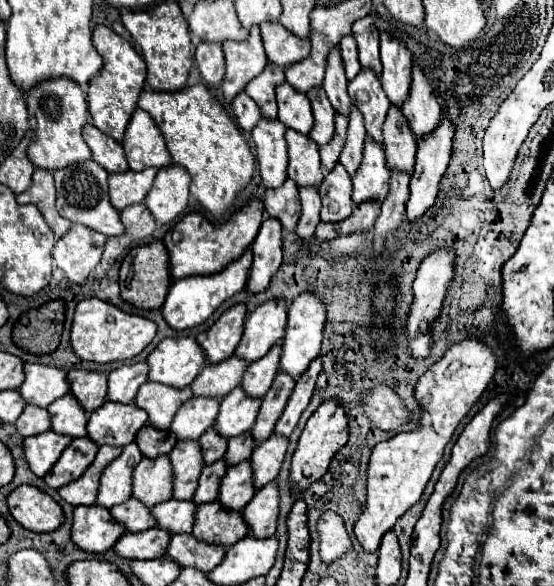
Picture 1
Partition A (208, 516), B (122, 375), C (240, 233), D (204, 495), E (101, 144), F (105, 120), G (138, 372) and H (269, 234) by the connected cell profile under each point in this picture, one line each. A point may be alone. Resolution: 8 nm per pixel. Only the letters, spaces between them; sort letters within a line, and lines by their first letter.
A
B G
C
D
E
F
H

